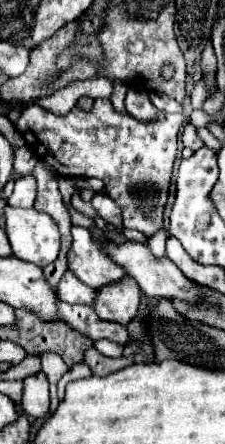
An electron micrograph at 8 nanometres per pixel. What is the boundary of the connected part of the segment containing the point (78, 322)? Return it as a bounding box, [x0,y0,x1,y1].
[56,301,128,343]

